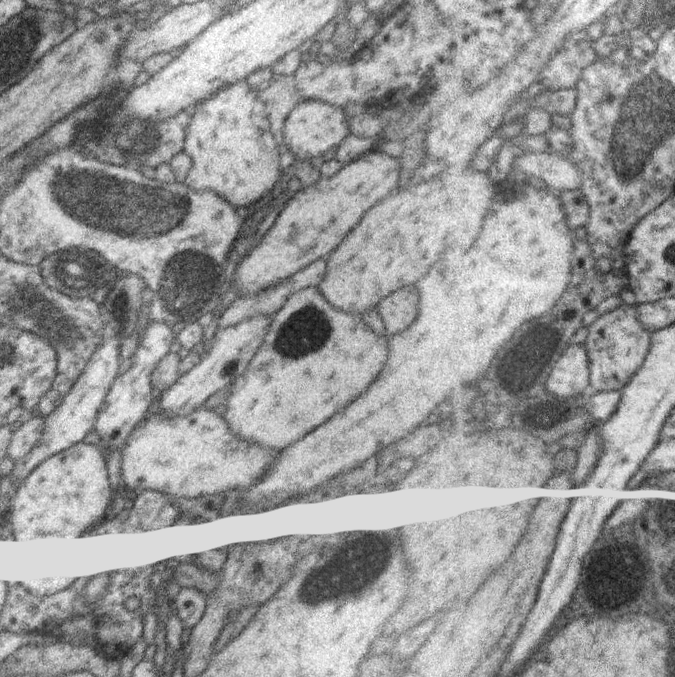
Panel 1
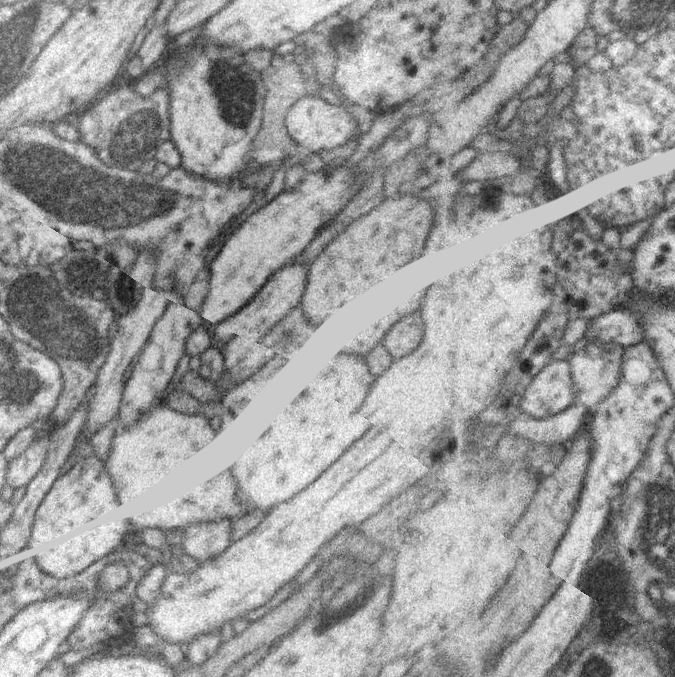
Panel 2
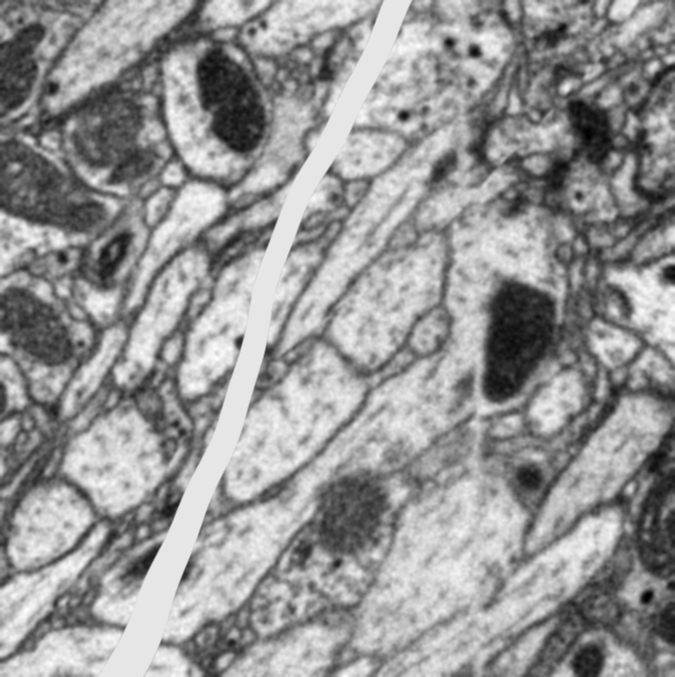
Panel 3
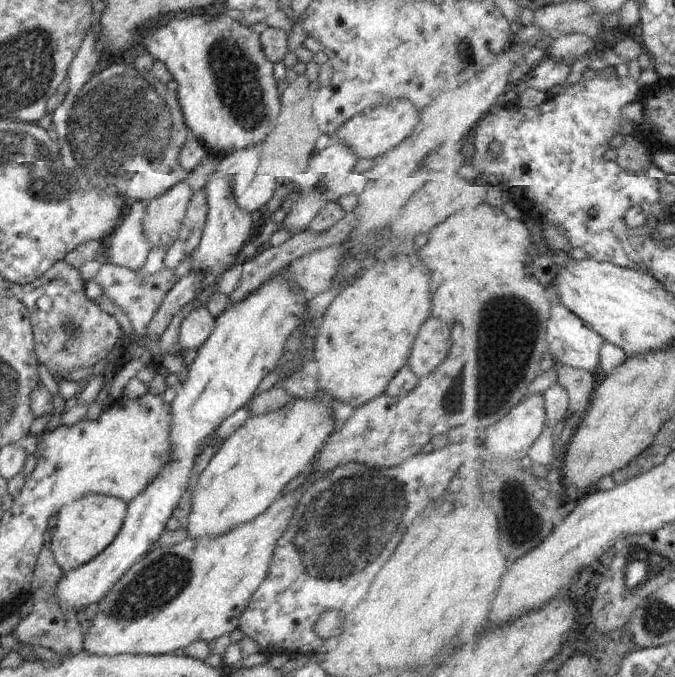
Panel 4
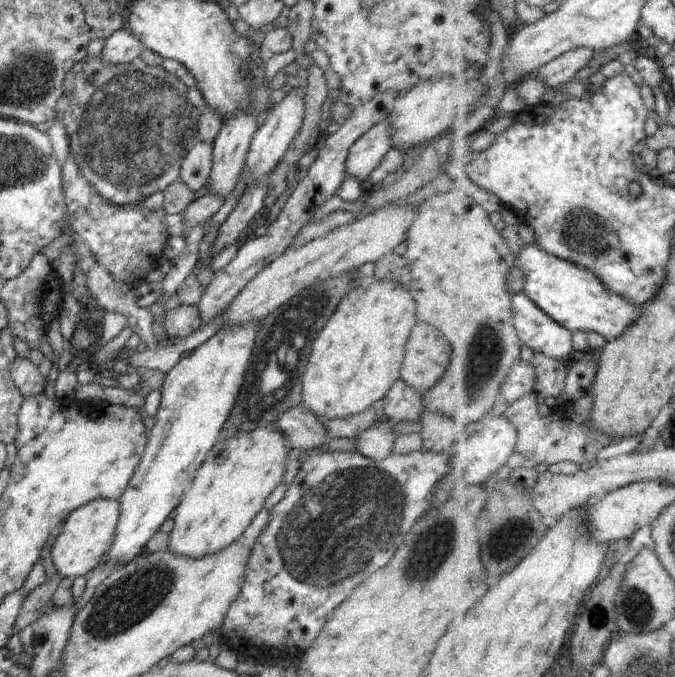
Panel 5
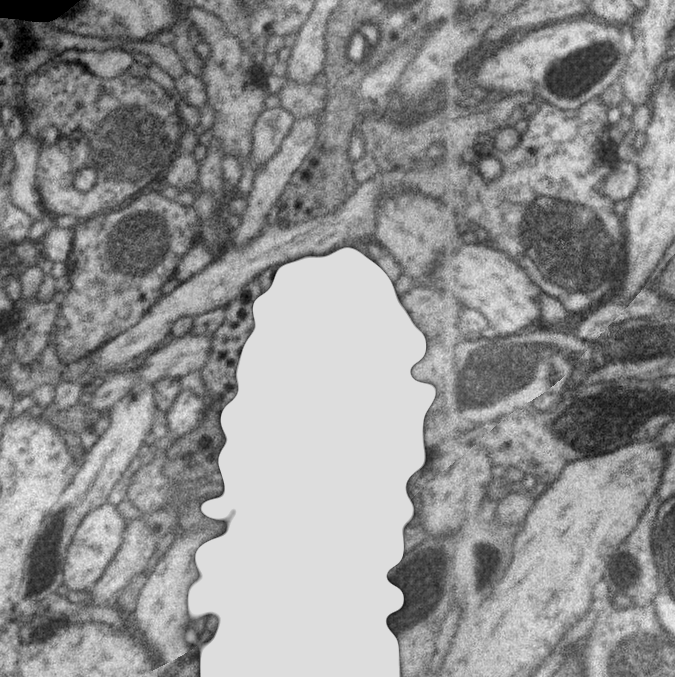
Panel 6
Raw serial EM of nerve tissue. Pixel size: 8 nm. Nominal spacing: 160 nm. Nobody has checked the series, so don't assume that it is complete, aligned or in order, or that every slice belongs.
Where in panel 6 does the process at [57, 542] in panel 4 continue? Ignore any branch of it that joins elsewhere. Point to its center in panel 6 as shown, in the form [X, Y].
[100, 535]

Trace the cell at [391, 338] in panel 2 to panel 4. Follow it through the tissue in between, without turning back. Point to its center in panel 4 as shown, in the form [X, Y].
[431, 347]

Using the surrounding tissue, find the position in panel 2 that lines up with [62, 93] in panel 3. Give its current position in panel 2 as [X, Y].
[66, 73]

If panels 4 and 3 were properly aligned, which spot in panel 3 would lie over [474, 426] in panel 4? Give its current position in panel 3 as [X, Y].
[482, 420]

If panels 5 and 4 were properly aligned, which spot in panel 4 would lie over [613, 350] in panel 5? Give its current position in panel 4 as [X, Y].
[623, 350]

